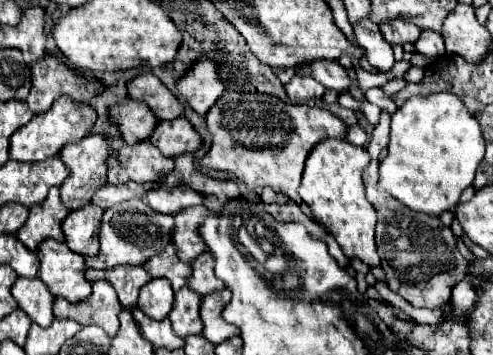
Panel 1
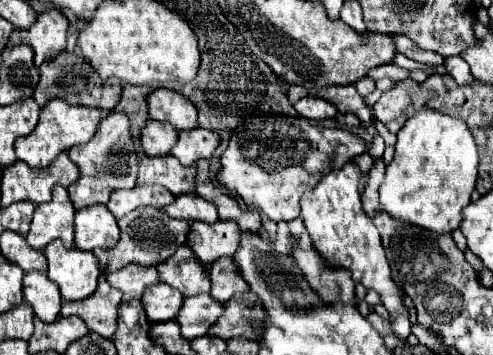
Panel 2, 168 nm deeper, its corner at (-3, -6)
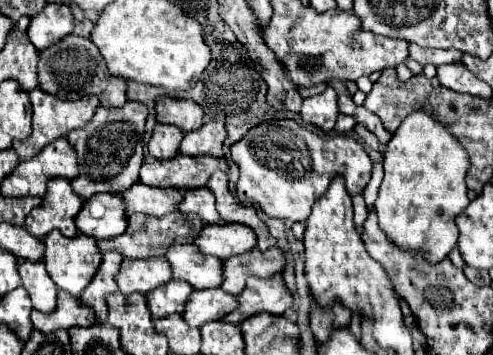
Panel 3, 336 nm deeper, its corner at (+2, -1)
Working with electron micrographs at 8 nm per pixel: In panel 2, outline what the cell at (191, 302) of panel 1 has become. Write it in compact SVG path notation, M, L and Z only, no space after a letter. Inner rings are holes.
M193 295L183 301L183 307L177 315L177 323L181 325L181 333L185 339L197 339L207 335L209 327L221 315L221 303L215 303L211 295Z

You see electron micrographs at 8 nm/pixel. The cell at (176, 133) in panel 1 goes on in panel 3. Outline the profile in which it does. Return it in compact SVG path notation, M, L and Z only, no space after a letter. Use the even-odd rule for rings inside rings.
M208 122L202 128L194 132L186 132L180 144L180 152L186 156L198 156L198 154L210 154L222 158L222 144L226 140L226 126L224 122Z

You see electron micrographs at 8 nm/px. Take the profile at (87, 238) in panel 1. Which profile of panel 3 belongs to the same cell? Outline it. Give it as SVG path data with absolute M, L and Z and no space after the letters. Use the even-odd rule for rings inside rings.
M118 192L94 194L90 202L84 202L84 208L76 218L76 226L82 234L96 240L124 234L128 226L128 216L122 196Z

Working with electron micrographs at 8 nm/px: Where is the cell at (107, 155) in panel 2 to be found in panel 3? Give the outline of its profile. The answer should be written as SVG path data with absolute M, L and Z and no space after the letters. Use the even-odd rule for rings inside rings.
M128 100L124 108L104 108L100 106L94 118L68 134L68 140L78 152L80 176L72 180L72 188L82 198L90 198L98 192L124 192L134 182L138 182L138 170L144 158L144 126L148 110L140 102Z

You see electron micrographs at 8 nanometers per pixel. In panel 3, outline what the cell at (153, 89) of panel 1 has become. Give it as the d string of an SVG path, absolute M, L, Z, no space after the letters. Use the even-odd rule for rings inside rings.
M162 96L156 102L156 120L162 124L178 126L184 132L198 130L204 122L204 112L194 100L178 100Z

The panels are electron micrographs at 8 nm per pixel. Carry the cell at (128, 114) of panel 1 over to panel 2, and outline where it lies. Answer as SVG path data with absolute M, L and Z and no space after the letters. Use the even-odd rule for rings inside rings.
M149 119L139 135L141 147L147 155L167 155L175 145L175 139L177 139L177 131L171 127L171 123L163 123L155 119Z

